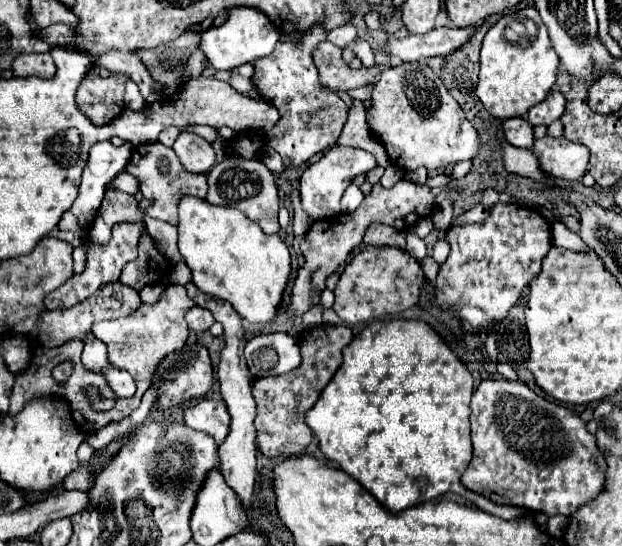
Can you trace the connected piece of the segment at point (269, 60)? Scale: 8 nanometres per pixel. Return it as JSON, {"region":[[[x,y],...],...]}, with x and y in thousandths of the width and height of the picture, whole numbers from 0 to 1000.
{"region":[[[510,44],[490,59],[484,81],[474,77],[445,77],[442,92],[407,114],[410,139],[404,143],[416,176],[439,190],[449,201],[449,223],[442,238],[429,245],[426,264],[436,267],[452,289],[458,304],[484,304],[500,286],[516,275],[535,267],[558,223],[561,194],[535,168],[519,165],[519,154],[510,147],[510,125],[503,121],[500,95],[513,77],[523,73],[523,48]]]}

